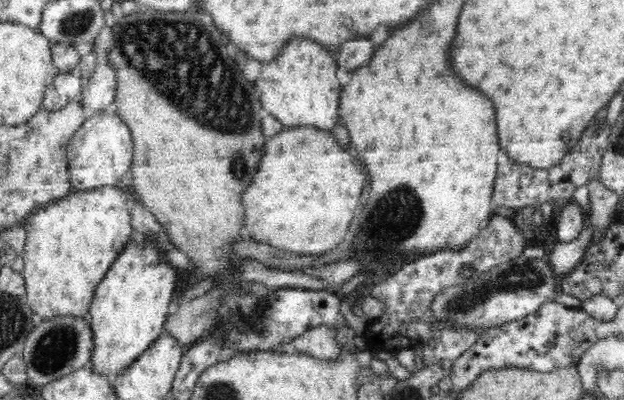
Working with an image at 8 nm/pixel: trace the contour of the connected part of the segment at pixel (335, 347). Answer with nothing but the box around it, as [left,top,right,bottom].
[294,326,341,362]

